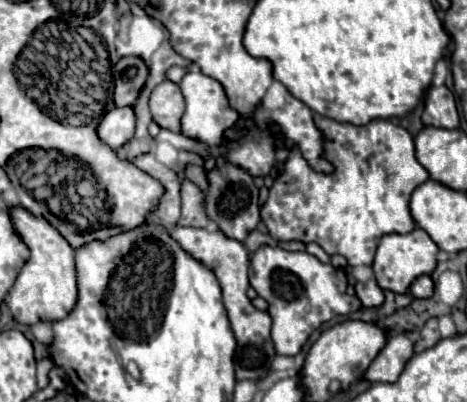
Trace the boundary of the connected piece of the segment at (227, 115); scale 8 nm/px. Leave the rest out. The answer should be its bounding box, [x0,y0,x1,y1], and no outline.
[180,71,238,149]

